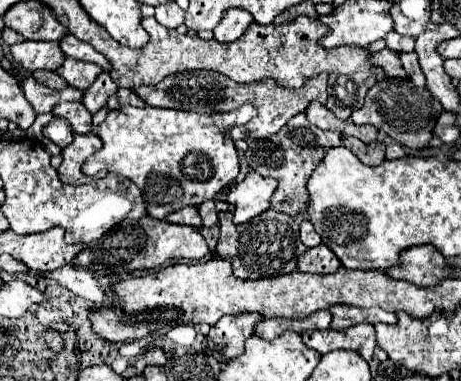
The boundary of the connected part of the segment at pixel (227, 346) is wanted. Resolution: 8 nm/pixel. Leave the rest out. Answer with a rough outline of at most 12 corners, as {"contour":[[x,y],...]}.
{"contour":[[259,313],[225,315],[203,347],[219,363],[241,355]]}

